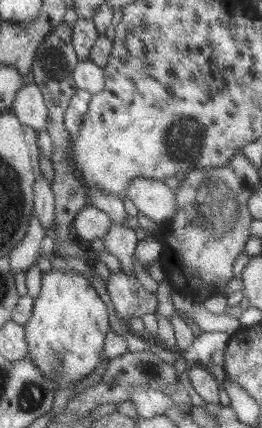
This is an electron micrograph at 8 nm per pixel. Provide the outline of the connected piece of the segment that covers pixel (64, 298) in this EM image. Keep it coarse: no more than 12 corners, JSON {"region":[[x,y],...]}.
{"region":[[83,274],[42,275],[29,357],[56,385],[97,368],[107,306]]}

